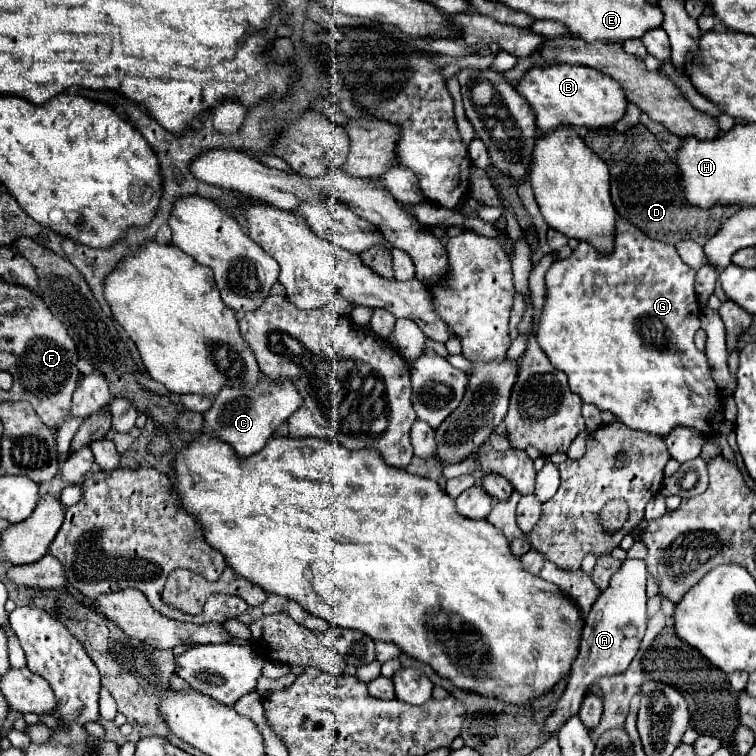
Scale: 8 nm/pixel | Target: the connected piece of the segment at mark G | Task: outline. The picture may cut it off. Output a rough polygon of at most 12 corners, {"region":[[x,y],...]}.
{"region":[[619,218],[547,270],[537,342],[625,426],[725,418],[695,270]]}

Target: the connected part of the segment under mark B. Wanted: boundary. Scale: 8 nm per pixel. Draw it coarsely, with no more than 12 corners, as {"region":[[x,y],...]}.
{"region":[[535,66],[517,84],[537,128],[613,128],[621,84],[587,66]]}

